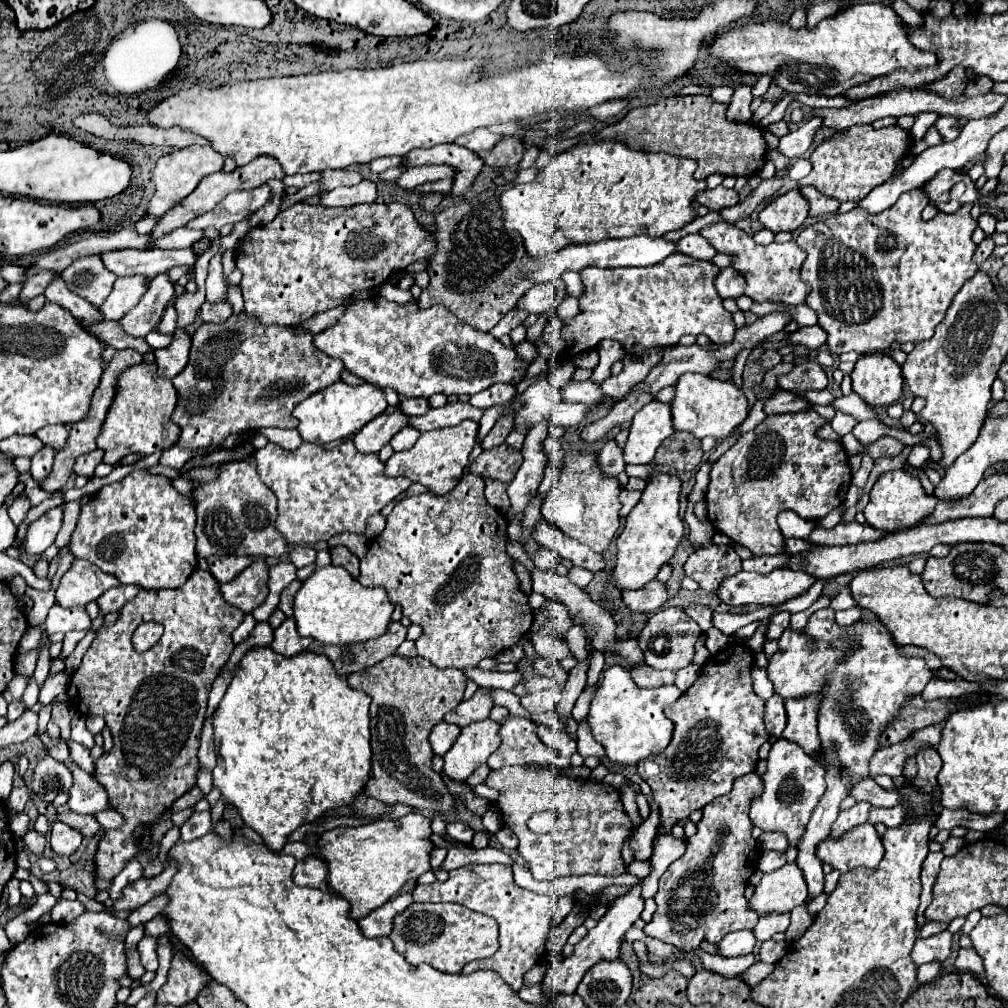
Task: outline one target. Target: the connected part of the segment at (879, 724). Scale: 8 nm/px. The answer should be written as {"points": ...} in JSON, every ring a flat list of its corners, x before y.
{"points":[[821,608,809,616,803,634,791,628,781,634,779,652,769,658,767,676,773,682,775,694,781,698,807,698,811,694,821,694,817,706,817,728,829,764,825,772,827,790,799,838,799,854,795,860,805,876,809,894,815,898,823,892,825,878,815,848,831,832,831,824,839,816,841,800,851,794,855,782,869,776,869,760,879,748,881,734,899,716,907,700,923,692,933,674,923,658,899,652,893,634,883,622,863,620,851,626,839,626,835,622,835,610]]}

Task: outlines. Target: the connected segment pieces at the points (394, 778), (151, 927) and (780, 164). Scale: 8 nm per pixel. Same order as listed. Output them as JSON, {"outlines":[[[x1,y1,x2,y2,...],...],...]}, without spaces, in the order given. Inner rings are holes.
{"outlines":[[[389,656,383,662,367,668,367,672,357,672,347,678,353,690,363,690,371,696,371,730,373,730,373,780,367,782,367,796,383,802,383,804,407,804,415,810,439,810,439,812,453,812,453,796,449,794,443,778,433,772,431,768,431,748,427,744,427,734,431,728,443,720,445,712,453,710,463,700,463,684,467,682,465,674,457,668,435,668,421,656,415,658,401,658]],[[155,916,153,920,149,920,149,922,145,924,145,936,157,938,157,936,161,936,161,934,165,934,165,932,167,932,167,926,163,924,163,916]],[[777,149,768,152,767,157,774,163,778,173,785,171,789,167,790,160,783,156]]]}

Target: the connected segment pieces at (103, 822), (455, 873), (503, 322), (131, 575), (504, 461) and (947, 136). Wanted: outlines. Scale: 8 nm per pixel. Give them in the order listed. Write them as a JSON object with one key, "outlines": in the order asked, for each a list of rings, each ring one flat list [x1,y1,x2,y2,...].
{"outlines":[[[101,810,99,814,95,814,95,818,99,818,99,826,103,830,109,830,109,828,119,828,123,824,123,816,117,814,115,810]],[[469,864,449,872,445,882,433,882,429,886,417,884,411,892,415,902,451,902,467,906,479,914,487,914,499,924,499,950,479,962,469,962,461,974,471,974,475,970,493,970,497,972,511,990,521,988,523,974,539,960,539,950,545,946,549,938,549,922,551,914,557,908,557,898,539,896,525,888,519,888,513,882,511,868,505,864]],[[515,308,515,310,507,312,507,314,505,314,497,324,495,324,495,328,491,328,491,334,493,334,495,338,501,338,501,336,509,334,515,326,519,326,525,318,527,318,527,312]],[[133,470,123,480,103,486,99,492,91,496,87,504,83,504,69,546,75,558,93,562,105,574,113,574,119,580,119,584,135,584,143,590,175,588,183,584,191,576,191,572,197,570,193,528,195,508,191,506,187,496,179,494,171,486,169,478,153,476,145,470]],[[501,444,493,450,483,450,469,464,469,472,479,474,479,476,489,476,499,482,509,482,509,480,513,480,521,462,523,462,523,458,521,458,519,450,513,450,511,446]],[[939,116,935,124,937,124,937,131,941,134,943,142,955,140,959,136,959,132,961,132,959,118,953,118,953,116]]]}

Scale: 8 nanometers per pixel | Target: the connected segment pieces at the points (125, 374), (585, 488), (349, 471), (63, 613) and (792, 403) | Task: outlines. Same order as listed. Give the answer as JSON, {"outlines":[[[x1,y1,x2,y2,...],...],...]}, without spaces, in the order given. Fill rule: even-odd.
{"outlines":[[[135,364,119,374,117,394,109,406,97,448,104,452,103,462,117,464,127,454,153,454,161,448,171,448,179,438,179,426,171,422,171,412,177,404,177,392,169,378,157,376,155,364]],[[567,450,563,456,563,466,557,470,559,478,541,506,543,518,567,536,595,548,595,552,605,552,619,530,619,480,599,468,597,456,593,452]],[[351,440,329,450,317,442,303,442,293,452,267,444,255,452,255,458,263,484,279,498,277,528,289,544,329,540,341,532,363,534,367,518,411,486,405,476,385,476,377,454,357,452]],[[57,604,49,610,47,620,43,624,45,632,51,636,55,632,69,632,69,630,87,630,91,618,87,616,83,606,75,608,59,608]],[[781,390,781,392,777,392,775,396,767,398,765,404,763,404,763,410,765,410,767,414,797,412,797,410,807,410,807,408,809,408,809,404,807,404,803,398,799,398,799,396,791,394,791,392,785,392,785,390]]]}

